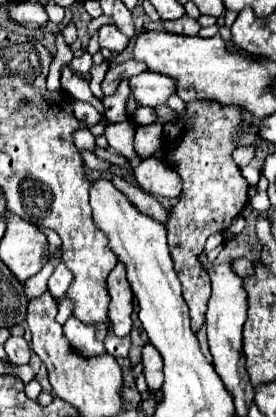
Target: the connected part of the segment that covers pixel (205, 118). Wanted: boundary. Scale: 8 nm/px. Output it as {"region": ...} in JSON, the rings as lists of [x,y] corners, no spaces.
{"region":[[[191,101],[187,103],[185,119],[193,121],[193,131],[185,131],[163,147],[167,153],[167,165],[173,165],[183,179],[183,193],[169,217],[167,239],[173,267],[183,285],[183,299],[189,307],[193,333],[205,325],[205,311],[211,295],[209,275],[203,271],[197,255],[201,253],[207,237],[217,231],[225,231],[249,201],[249,183],[231,159],[237,139],[243,133],[241,113],[243,111],[235,105],[221,107],[215,101]]]}

